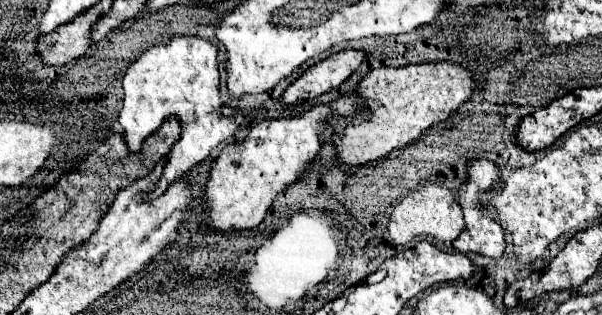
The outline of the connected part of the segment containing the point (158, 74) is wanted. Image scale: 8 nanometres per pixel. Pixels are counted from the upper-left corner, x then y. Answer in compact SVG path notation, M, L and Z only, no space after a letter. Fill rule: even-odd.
M174 36L164 46L148 48L146 52L140 54L140 58L136 62L132 62L128 66L122 84L124 84L124 106L120 110L120 124L124 126L124 136L126 136L130 152L140 150L142 140L146 136L150 136L152 132L156 132L164 118L178 116L178 120L182 124L182 136L174 144L172 152L168 154L170 158L168 158L168 164L164 168L164 174L162 174L156 190L150 194L150 198L160 196L168 188L170 182L174 182L184 172L188 172L190 168L200 164L210 154L212 148L216 148L218 144L222 144L224 140L234 136L238 126L244 122L242 110L228 108L226 104L222 104L222 100L220 100L220 76L218 76L218 48L200 36Z

